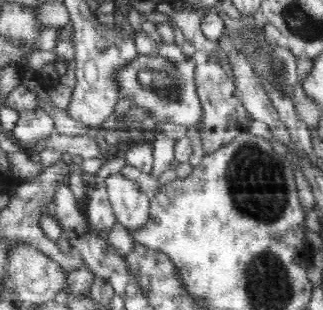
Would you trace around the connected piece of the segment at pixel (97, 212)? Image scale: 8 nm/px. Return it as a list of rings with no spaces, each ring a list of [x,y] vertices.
[[[104,187],[94,188],[86,197],[85,216],[91,228],[107,234],[117,222],[109,203],[108,193]]]

